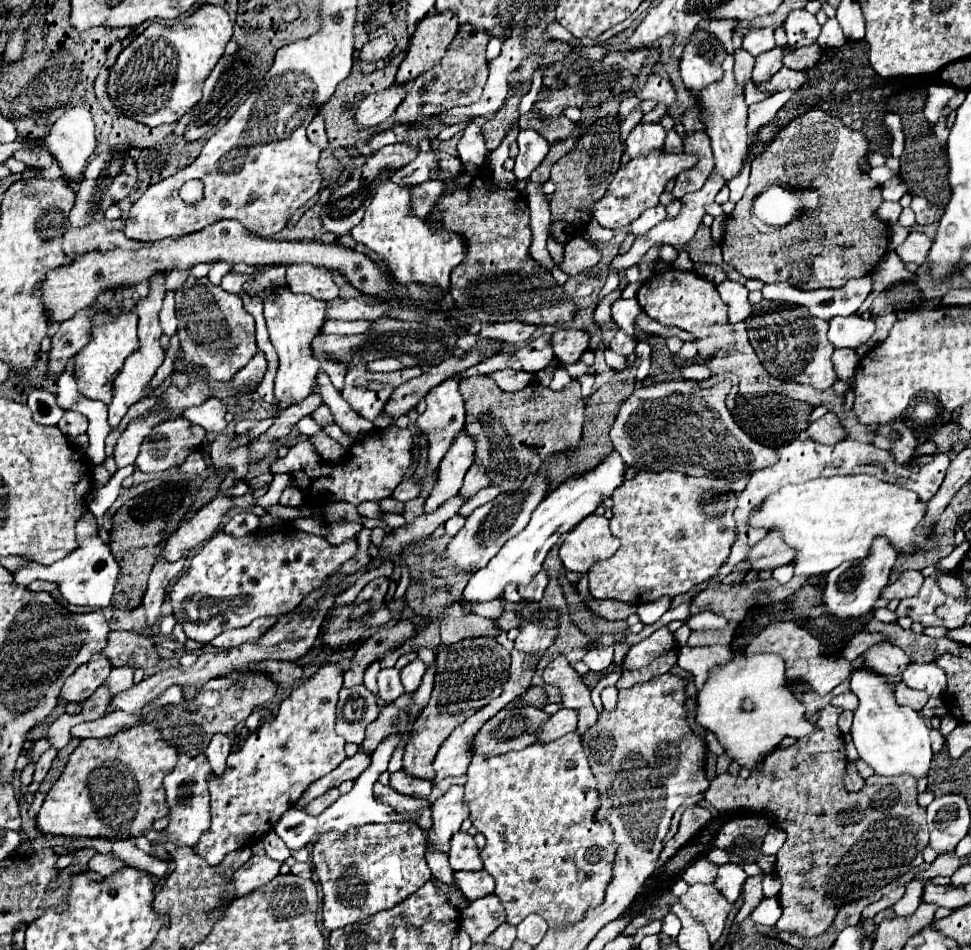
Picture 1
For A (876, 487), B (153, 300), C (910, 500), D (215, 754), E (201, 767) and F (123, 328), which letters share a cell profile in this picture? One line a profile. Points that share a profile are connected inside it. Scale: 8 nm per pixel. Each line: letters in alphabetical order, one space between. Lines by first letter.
A C
B
D
E
F

